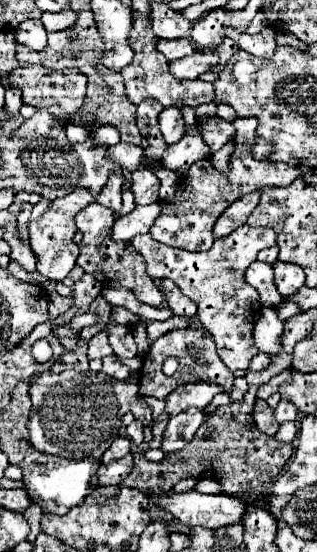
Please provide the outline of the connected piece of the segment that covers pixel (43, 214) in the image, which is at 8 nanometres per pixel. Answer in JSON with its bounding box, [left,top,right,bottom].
[29,188,95,280]

